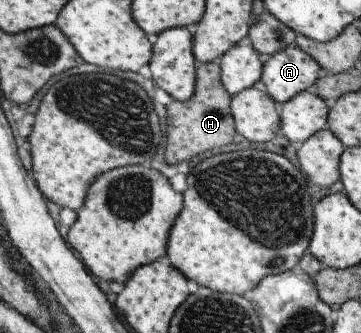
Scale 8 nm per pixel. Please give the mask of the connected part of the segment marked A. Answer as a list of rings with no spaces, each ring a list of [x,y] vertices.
[[[290,45],[263,62],[262,84],[274,102],[286,102],[302,91],[312,90],[322,68],[304,50]]]

